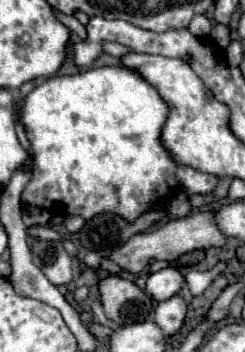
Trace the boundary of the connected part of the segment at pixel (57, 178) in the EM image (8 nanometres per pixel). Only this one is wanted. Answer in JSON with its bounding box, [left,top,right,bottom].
[21,66,219,222]

